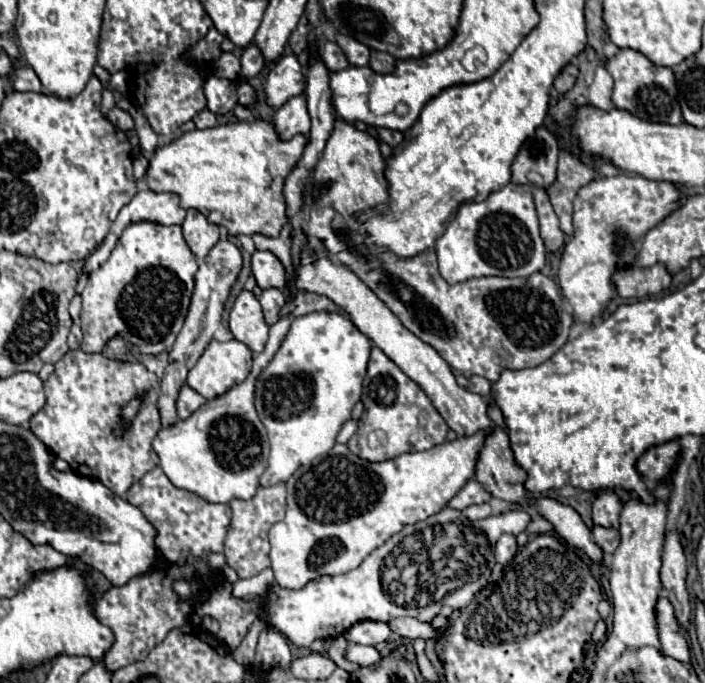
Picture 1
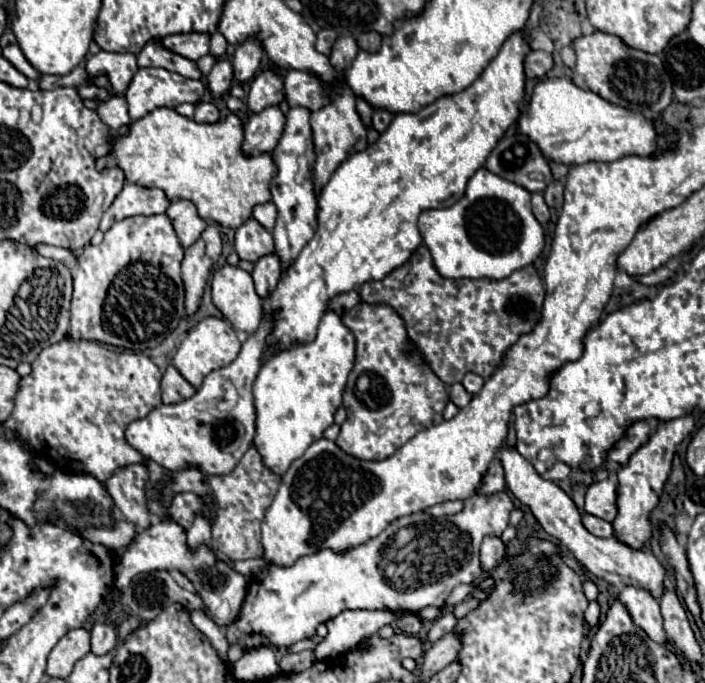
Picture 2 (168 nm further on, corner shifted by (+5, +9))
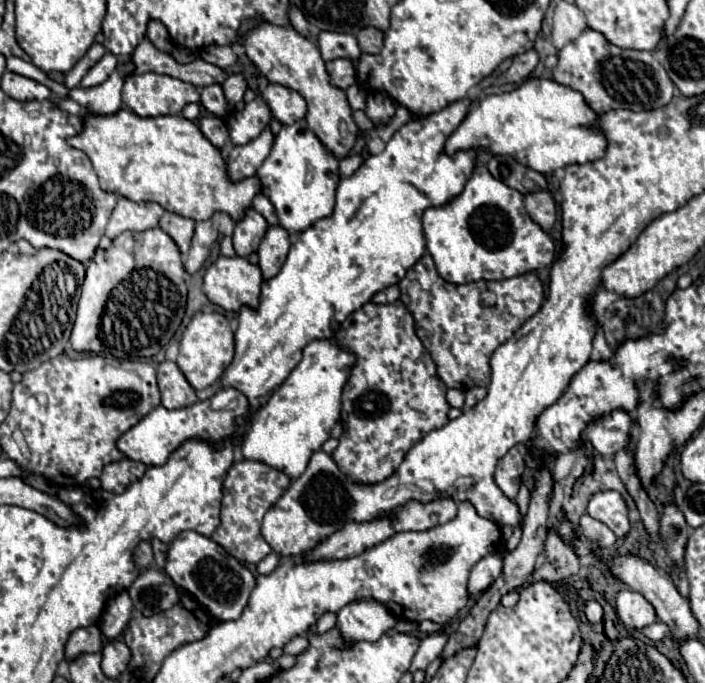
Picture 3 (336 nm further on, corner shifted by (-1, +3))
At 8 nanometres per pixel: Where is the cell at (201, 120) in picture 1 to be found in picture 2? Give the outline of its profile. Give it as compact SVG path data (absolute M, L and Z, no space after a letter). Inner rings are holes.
M208 102L196 104L196 114L194 114L196 122L218 122L218 118L220 114L214 104L208 104Z

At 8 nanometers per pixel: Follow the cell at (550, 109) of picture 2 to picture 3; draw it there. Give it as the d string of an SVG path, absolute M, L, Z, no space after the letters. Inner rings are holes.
M528 78L516 90L492 94L476 102L460 126L448 136L444 154L460 150L486 150L494 156L512 156L528 168L550 174L568 164L584 164L604 156L606 138L594 130L598 114L588 110L580 94L552 80Z

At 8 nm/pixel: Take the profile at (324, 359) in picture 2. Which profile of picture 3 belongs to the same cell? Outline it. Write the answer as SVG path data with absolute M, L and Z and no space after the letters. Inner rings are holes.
M332 340L306 344L300 364L270 396L266 406L256 410L242 440L242 456L284 470L292 480L298 478L306 470L310 456L330 438L330 430L340 418L340 394L348 380L348 366L352 366L352 354L340 354Z

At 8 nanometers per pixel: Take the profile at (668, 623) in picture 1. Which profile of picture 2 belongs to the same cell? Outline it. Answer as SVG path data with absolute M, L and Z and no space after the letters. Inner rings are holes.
M626 586L620 596L622 604L626 604L626 610L630 612L632 620L658 644L664 644L668 640L664 630L664 620L660 614L658 600L644 588Z

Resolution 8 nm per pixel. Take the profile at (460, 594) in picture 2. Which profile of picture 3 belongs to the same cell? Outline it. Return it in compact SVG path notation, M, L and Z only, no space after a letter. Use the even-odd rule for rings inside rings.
M488 554L484 556L470 574L470 582L468 582L468 592L472 596L482 594L484 590L490 588L490 584L502 574L502 556L500 554Z

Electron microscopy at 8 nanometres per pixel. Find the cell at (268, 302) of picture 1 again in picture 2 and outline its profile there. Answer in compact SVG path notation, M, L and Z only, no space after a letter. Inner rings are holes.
M276 254L264 256L262 260L258 260L254 264L254 286L256 286L256 294L264 300L266 296L270 296L270 292L274 292L274 288L278 286L278 280L282 276L282 268L280 268L280 260Z

